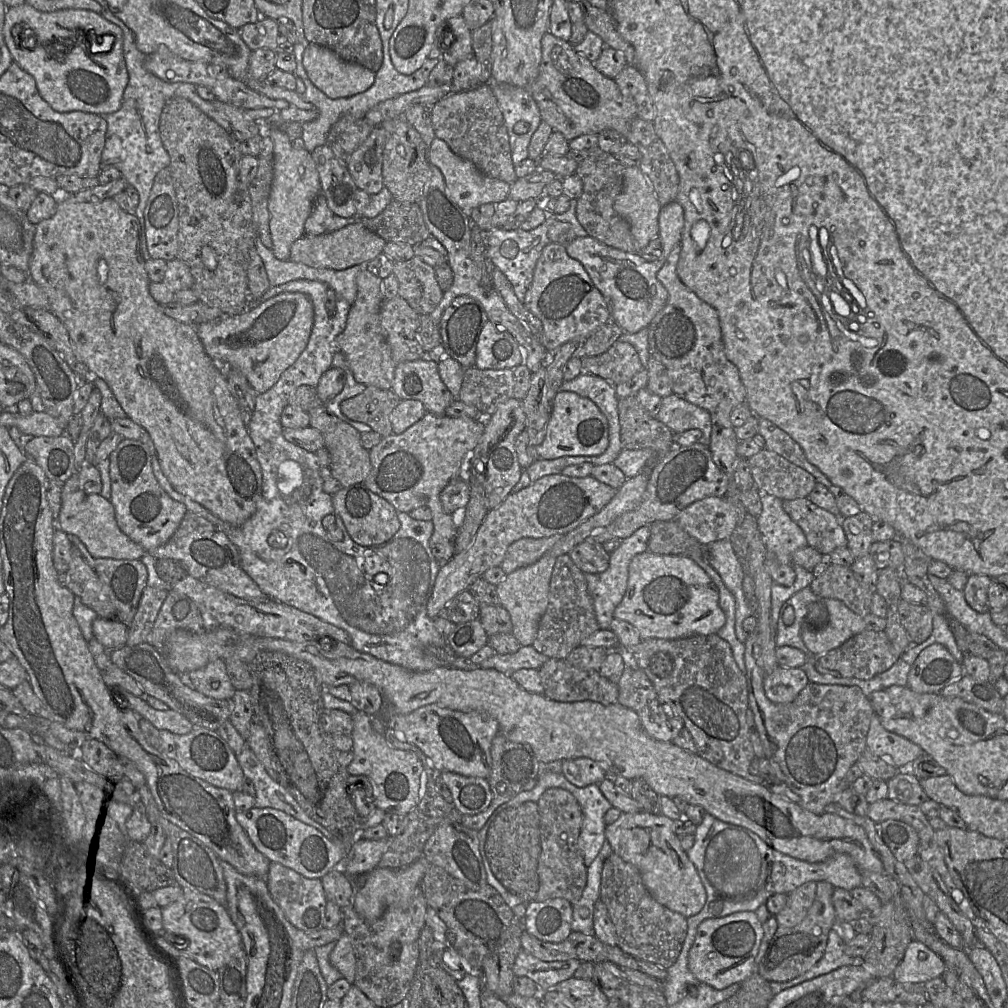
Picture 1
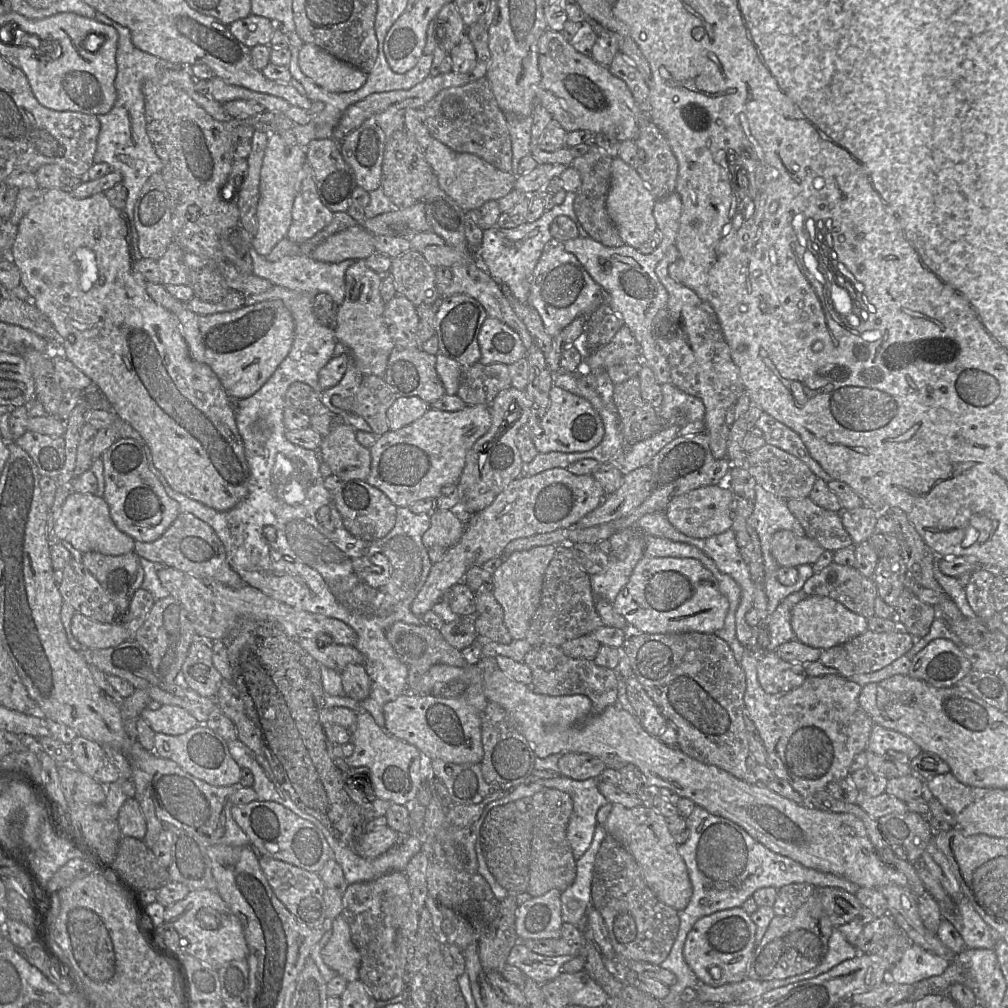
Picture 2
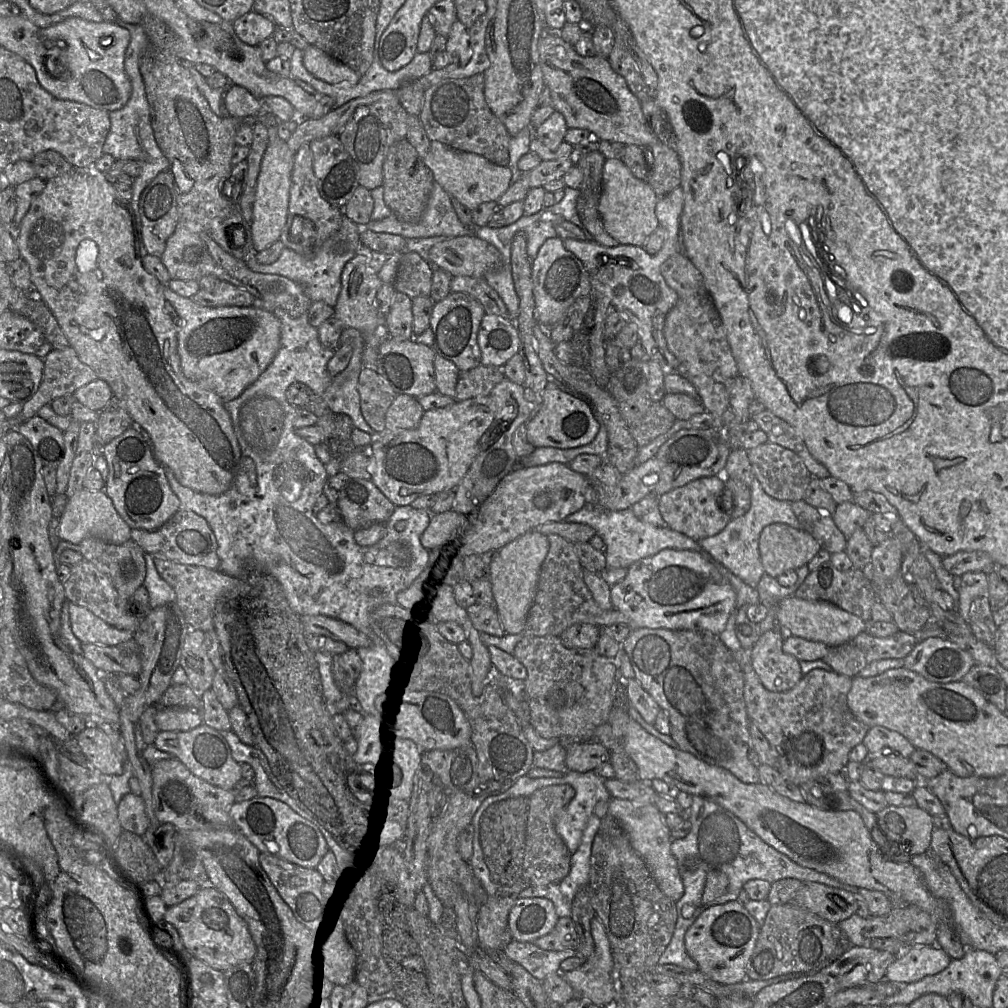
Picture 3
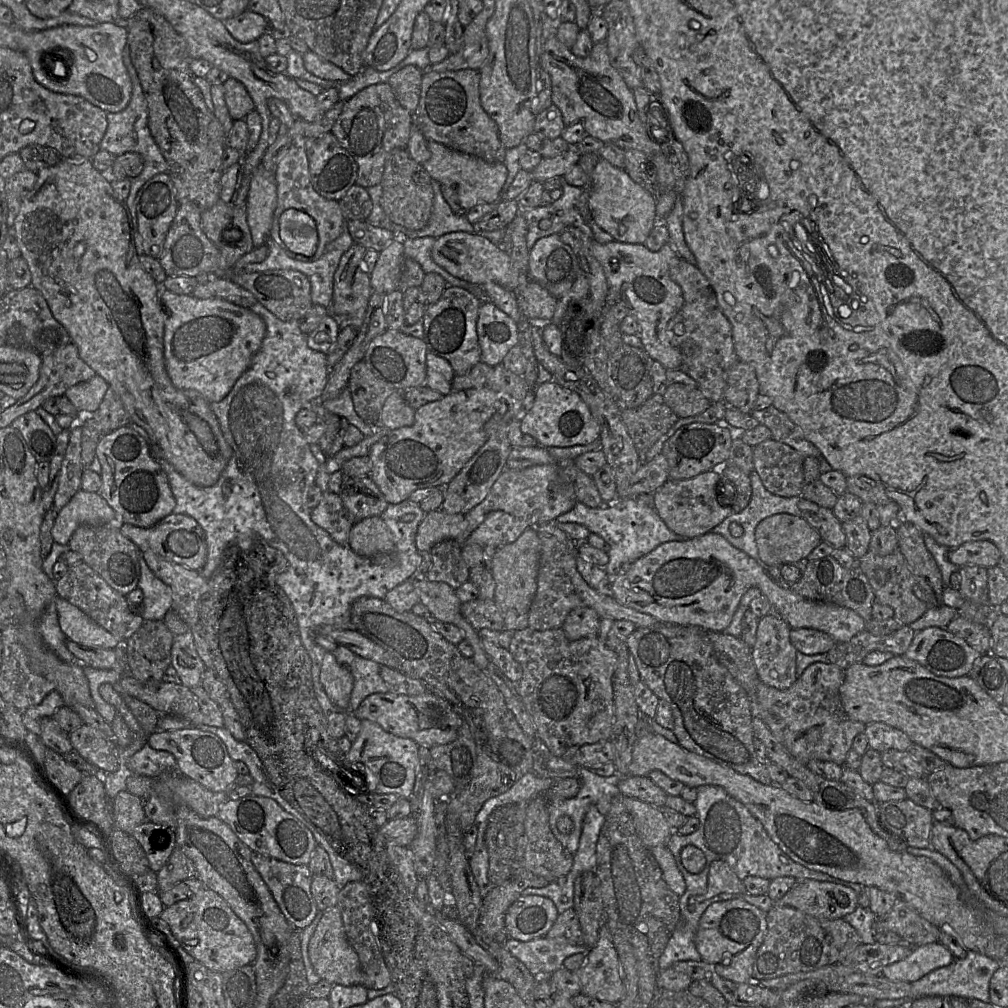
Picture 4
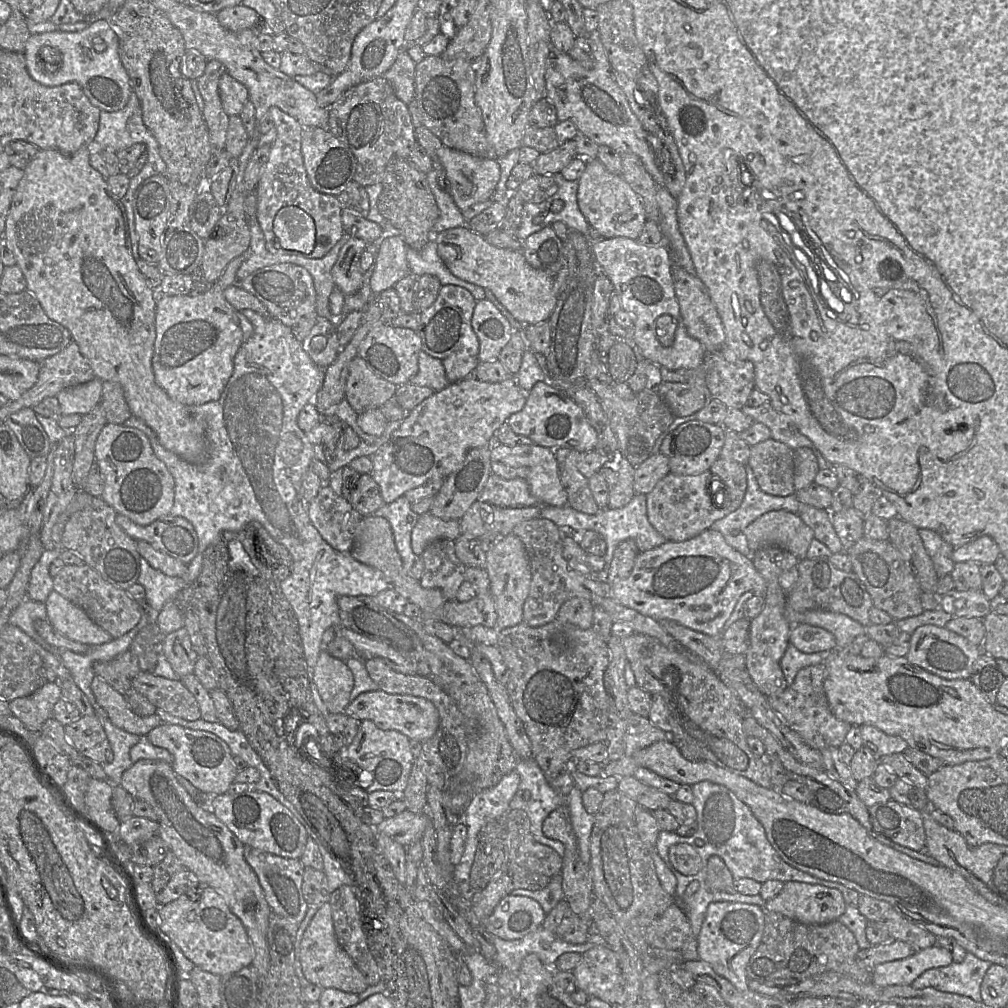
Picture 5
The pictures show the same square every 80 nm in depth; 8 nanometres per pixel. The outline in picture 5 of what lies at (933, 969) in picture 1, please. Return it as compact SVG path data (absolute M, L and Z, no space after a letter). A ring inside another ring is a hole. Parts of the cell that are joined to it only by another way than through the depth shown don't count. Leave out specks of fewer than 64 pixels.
M938 945L918 949L911 956L877 965L872 982L877 986L911 985L928 969L945 967L953 962L951 953Z

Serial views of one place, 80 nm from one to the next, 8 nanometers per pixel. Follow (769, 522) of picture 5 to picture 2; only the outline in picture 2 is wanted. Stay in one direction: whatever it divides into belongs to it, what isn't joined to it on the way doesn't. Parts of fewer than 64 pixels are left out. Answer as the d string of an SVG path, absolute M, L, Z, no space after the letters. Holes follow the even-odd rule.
M779 530L772 536L770 551L779 567L812 565L824 549L813 539Z

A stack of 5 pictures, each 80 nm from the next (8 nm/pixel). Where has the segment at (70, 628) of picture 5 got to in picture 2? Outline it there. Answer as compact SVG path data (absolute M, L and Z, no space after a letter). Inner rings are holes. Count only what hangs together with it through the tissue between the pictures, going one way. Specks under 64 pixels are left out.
M75 612L70 628L74 638L87 649L107 649L128 640L128 631L121 619L106 624Z

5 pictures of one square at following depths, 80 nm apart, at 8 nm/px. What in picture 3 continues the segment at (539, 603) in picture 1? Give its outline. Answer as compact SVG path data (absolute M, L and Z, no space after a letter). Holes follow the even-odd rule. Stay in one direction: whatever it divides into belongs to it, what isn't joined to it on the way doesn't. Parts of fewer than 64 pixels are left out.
M532 530L495 553L490 564L489 579L495 599L496 610L507 634L522 634L534 602L541 566L549 551L547 536Z

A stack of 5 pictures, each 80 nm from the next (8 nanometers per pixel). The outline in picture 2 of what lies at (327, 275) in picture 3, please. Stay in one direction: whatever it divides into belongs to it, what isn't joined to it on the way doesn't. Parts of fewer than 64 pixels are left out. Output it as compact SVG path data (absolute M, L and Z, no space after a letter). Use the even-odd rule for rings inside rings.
M336 212L333 220L326 228L300 245L298 255L285 256L275 262L268 261L264 256L258 254L252 246L250 254L253 262L253 274L270 281L274 286L283 286L308 294L326 293L331 296L336 305L340 305L345 297L345 273L355 260L347 259L339 263L319 262L311 257L311 252L328 237L356 225L359 223L347 212Z

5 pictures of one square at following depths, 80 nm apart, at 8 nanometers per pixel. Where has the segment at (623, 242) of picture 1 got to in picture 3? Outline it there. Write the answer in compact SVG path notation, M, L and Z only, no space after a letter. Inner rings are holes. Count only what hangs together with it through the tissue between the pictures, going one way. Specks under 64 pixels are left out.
M599 150L574 158L574 164L583 173L583 181L579 189L576 210L583 225L592 236L593 241L600 245L614 247L619 243L604 229L598 211L605 161L606 158Z

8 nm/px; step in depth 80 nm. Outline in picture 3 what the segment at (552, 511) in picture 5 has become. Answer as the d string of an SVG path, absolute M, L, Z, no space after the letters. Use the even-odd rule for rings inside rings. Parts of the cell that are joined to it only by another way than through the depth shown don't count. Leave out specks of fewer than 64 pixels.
M585 505L578 512L569 515L564 522L580 523L591 526L596 535L606 544L606 569L629 568L637 561L656 555L663 549L691 550L702 553L713 561L697 541L671 530L669 527L656 527L638 519L632 508L621 511L609 511L599 506Z

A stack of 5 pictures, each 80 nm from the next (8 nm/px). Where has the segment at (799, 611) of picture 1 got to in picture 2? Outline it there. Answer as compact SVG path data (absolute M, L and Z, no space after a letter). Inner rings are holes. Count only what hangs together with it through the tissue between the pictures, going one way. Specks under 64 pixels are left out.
M802 590L788 595L780 601L776 610L766 617L769 635L767 651L775 651L781 644L796 639L791 627L791 611L801 600L808 597Z

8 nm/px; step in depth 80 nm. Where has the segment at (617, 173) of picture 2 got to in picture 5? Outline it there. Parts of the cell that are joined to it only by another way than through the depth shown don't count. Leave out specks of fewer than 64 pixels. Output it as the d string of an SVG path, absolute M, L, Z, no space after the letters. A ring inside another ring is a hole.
M597 158L587 161L579 179L577 202L587 222L601 238L626 237L637 240L648 220L641 197L621 175L609 172Z

